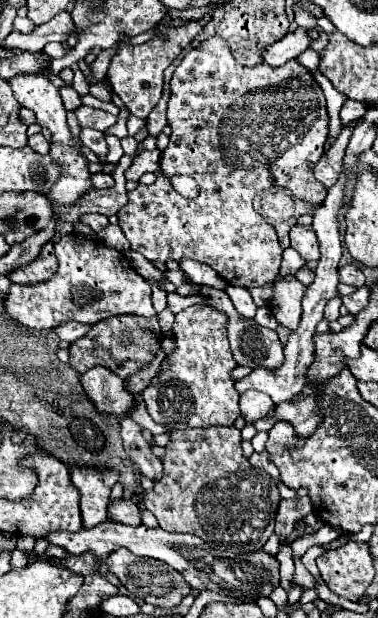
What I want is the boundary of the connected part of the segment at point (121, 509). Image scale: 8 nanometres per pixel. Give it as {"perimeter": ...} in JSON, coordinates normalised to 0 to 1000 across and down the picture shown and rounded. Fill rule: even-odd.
{"perimeter":[[[317,804],[307,811],[286,814],[286,840],[307,843],[307,846],[328,846],[328,850],[370,850],[370,824],[365,817],[354,817],[349,811]]]}

